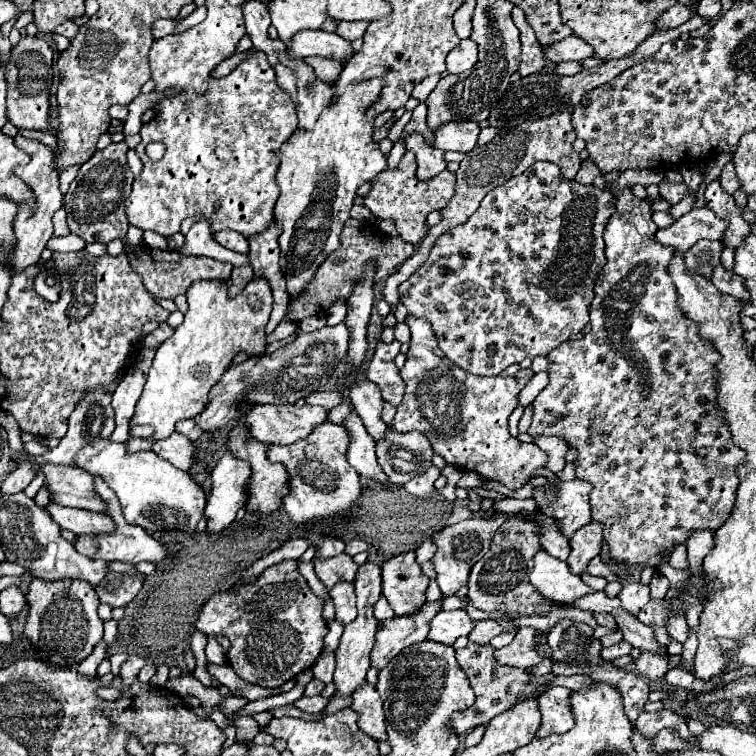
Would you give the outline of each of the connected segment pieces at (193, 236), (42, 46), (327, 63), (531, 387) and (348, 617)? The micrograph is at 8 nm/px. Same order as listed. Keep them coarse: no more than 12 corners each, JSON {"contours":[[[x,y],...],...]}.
{"contours":[[[210,222],[195,223],[185,235],[183,255],[223,259],[233,267],[247,265],[247,255],[223,249]],[[23,37],[7,65],[7,117],[49,131],[53,51]],[[307,57],[323,83],[333,85],[343,65],[335,59]],[[537,373],[519,393],[519,403],[535,399],[547,387],[547,373]],[[339,583],[329,591],[337,621],[355,621],[355,587]]]}

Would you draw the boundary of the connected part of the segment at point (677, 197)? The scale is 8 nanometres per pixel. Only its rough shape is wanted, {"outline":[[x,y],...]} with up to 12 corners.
{"outline":[[659,183],[659,193],[671,205],[691,195],[685,183]]}

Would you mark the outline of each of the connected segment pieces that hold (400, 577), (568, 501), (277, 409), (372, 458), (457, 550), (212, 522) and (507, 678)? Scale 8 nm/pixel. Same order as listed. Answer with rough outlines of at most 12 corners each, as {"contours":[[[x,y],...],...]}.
{"contours":[[[413,551],[383,565],[383,595],[397,617],[427,603],[429,579]],[[575,477],[533,489],[543,515],[571,537],[591,521],[591,483]],[[255,405],[243,421],[259,441],[291,445],[327,421],[311,405]],[[351,413],[343,425],[351,433],[347,461],[359,475],[389,483],[377,463],[375,441]],[[507,515],[459,521],[435,535],[445,597],[467,583]],[[229,451],[211,471],[207,531],[221,533],[245,505],[247,461]],[[495,647],[455,653],[475,703],[451,715],[461,735],[531,693],[533,673],[501,665]]]}

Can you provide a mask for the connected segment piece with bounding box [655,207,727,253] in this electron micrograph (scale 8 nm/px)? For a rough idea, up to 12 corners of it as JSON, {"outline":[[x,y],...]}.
{"outline":[[693,209],[655,241],[687,251],[699,239],[723,239],[727,223],[711,209]]}

